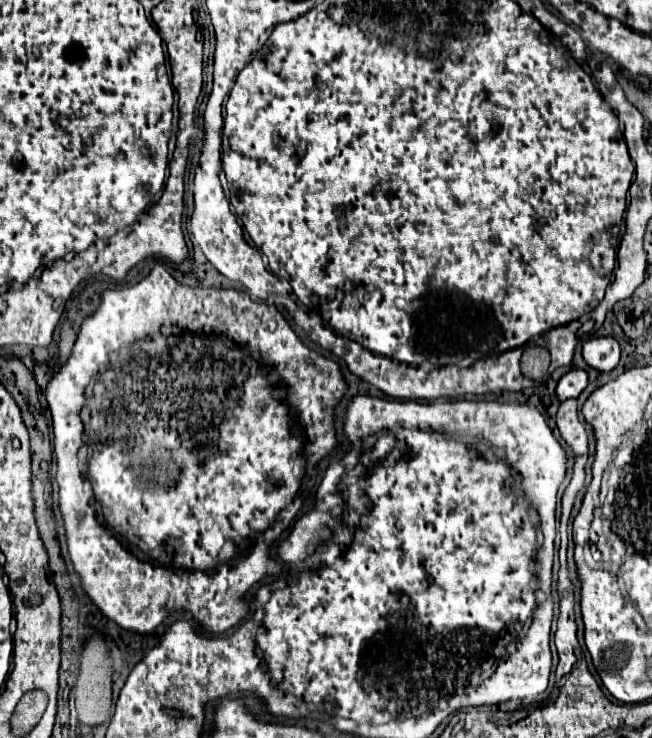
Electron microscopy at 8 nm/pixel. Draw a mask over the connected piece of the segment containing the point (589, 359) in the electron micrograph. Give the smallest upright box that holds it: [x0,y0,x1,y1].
[582,338,620,372]

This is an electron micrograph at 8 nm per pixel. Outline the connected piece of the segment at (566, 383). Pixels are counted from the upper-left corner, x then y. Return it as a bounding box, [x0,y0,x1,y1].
[556,370,588,402]

